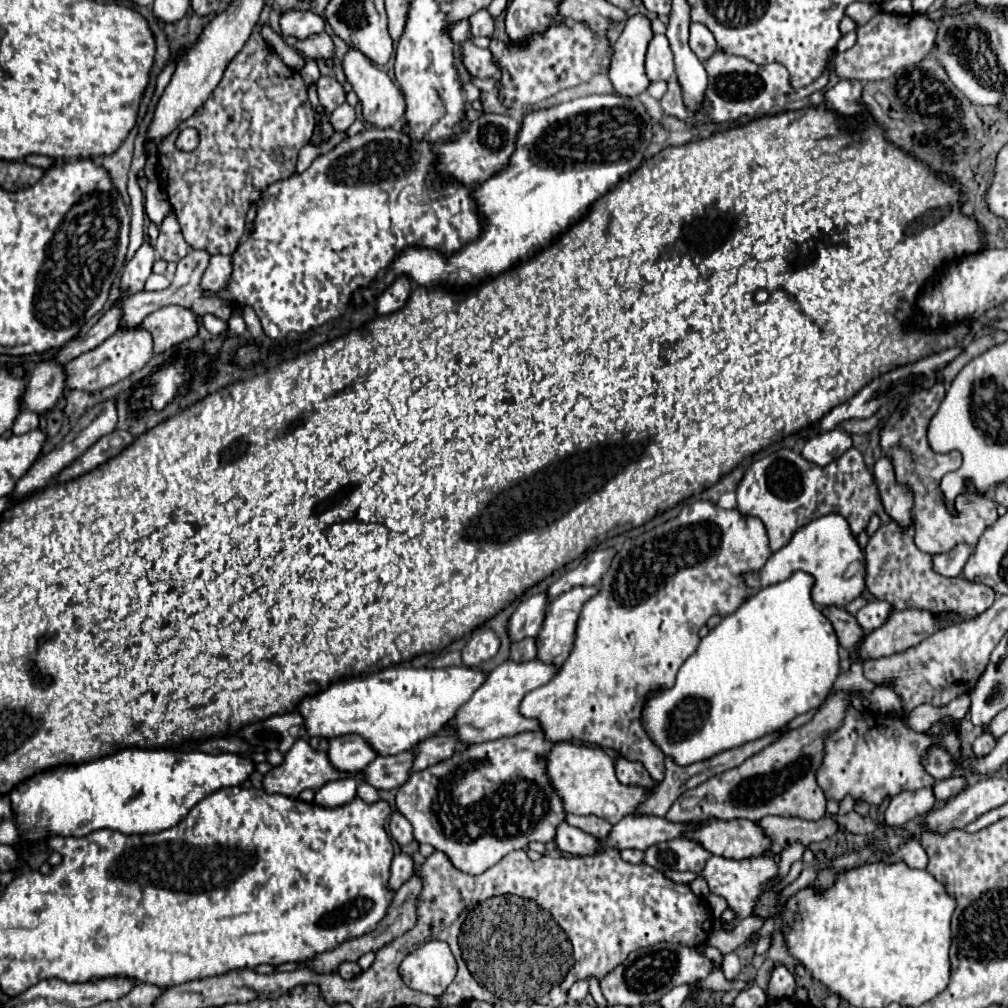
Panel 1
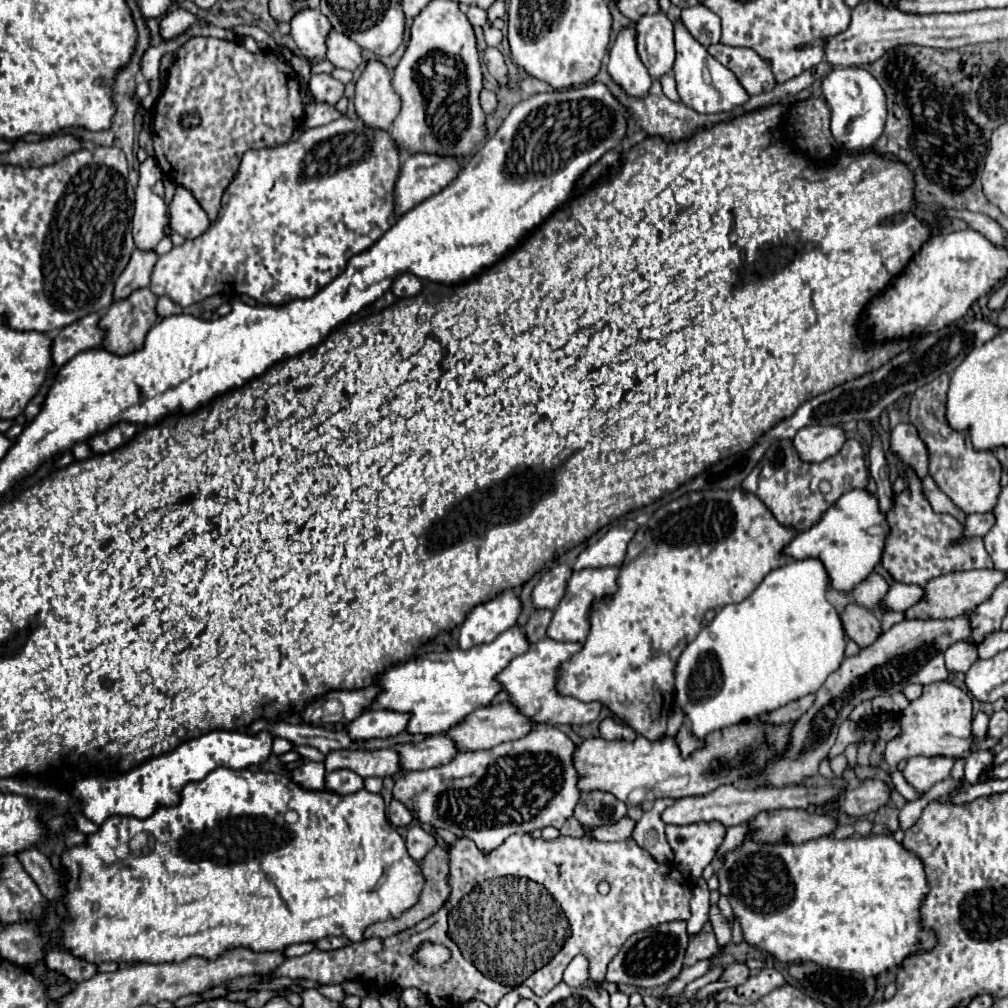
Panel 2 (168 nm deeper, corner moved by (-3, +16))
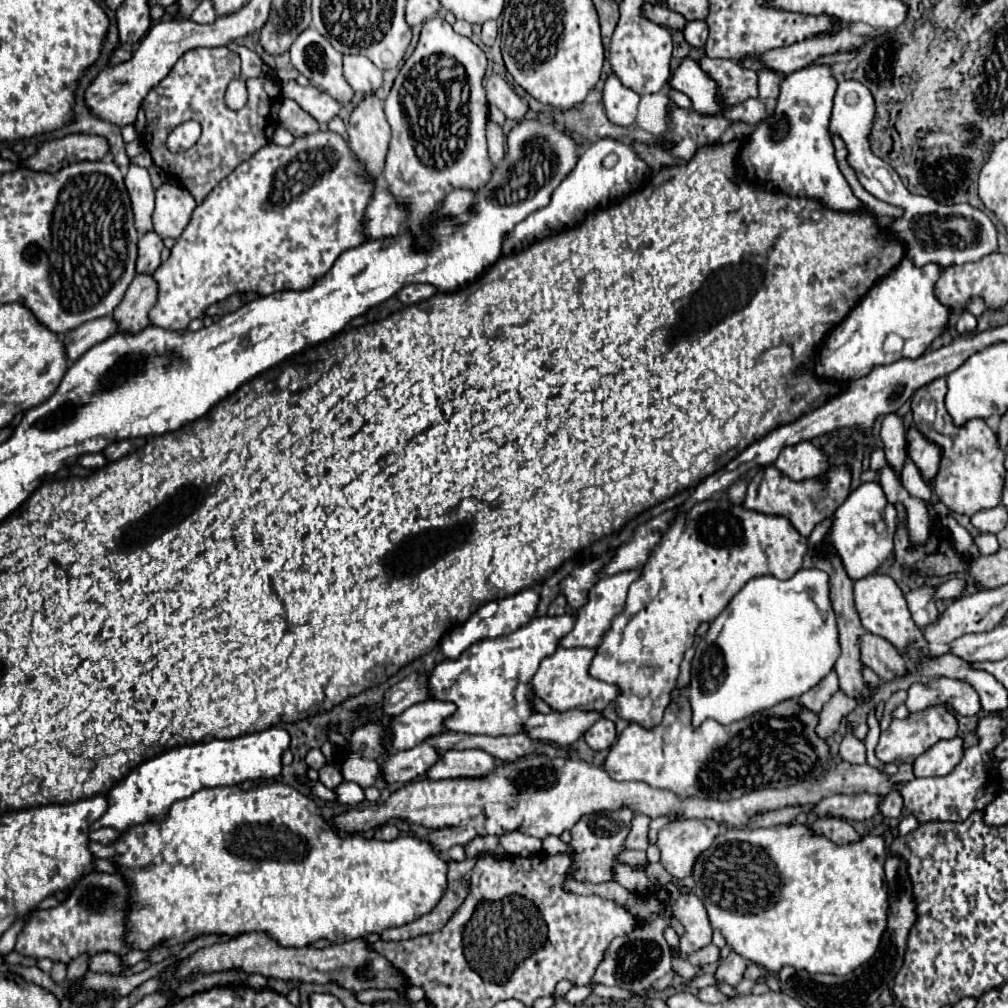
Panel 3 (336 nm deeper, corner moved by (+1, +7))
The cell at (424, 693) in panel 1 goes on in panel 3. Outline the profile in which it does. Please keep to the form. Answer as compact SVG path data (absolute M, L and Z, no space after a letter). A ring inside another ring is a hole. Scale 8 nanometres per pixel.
M561 615L561 617L539 617L529 621L529 625L503 635L495 639L485 639L475 645L471 645L465 653L461 653L459 659L445 659L435 665L431 673L427 673L427 693L435 701L451 701L457 705L455 713L445 717L443 727L453 733L473 733L473 735L515 735L523 731L521 721L527 719L531 713L531 697L533 691L529 687L531 677L535 675L541 659L549 657L557 645L559 639L571 631L573 627L573 617L571 615Z

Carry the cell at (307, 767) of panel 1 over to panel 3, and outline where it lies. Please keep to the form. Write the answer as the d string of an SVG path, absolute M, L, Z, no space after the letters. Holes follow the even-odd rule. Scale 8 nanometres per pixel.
M421 743L413 749L393 753L379 765L381 779L389 785L413 781L413 779L421 777L437 761L437 755L439 755L437 749L429 743Z

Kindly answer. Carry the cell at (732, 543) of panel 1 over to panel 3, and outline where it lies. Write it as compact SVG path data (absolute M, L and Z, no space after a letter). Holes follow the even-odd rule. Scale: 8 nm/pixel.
M711 497L703 503L697 503L687 511L681 511L673 517L673 521L669 523L669 529L661 535L661 541L659 545L655 545L645 561L645 565L639 569L639 579L629 587L629 597L627 597L627 603L625 603L625 609L613 617L611 621L611 627L609 631L605 631L603 635L603 641L599 643L599 647L595 649L595 657L591 661L591 667L589 667L589 675L599 679L599 681L605 681L609 685L617 685L617 697L615 697L615 711L617 715L627 721L627 723L637 723L641 725L643 729L653 729L661 723L663 719L663 711L665 707L669 705L669 699L671 699L671 691L675 687L675 681L677 681L677 675L679 675L679 665L683 661L683 655L689 647L693 647L693 641L695 641L695 629L701 625L701 623L711 623L727 605L729 601L757 575L775 575L779 579L785 579L785 577L791 577L797 569L801 569L803 565L803 557L805 553L809 551L809 541L797 533L797 529L791 525L789 519L785 517L777 517L777 515L765 515L765 513L757 513L757 511L749 511L745 509L743 505L731 505L731 501L727 499L719 499L719 497Z

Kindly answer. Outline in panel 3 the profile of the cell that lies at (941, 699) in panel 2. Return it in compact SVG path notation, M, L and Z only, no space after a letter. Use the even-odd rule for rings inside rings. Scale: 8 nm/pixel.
M931 705L923 711L911 713L905 719L893 719L889 729L881 733L879 745L875 749L875 755L881 763L913 763L921 753L925 753L929 747L933 747L941 739L953 739L959 735L959 723L957 719L951 719L951 709L945 705Z

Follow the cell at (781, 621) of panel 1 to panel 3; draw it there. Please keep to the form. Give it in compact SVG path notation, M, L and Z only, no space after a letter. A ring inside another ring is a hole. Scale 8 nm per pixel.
M799 569L789 579L777 579L773 575L751 579L731 599L727 609L711 623L709 631L699 641L699 645L695 647L695 657L693 657L693 665L691 665L691 679L689 679L689 685L687 685L691 713L693 713L693 727L697 729L705 719L715 719L721 725L731 725L733 721L741 721L745 717L751 717L753 713L761 713L761 709L771 709L773 705L777 705L781 701L801 697L801 693L807 693L809 689L813 689L813 685L817 685L817 681L821 681L821 677L827 677L833 671L833 665L835 665L839 653L841 651L839 651L839 641L837 641L837 623L835 623L835 613L833 613L831 601L829 601L829 579L823 571L819 571L819 569Z

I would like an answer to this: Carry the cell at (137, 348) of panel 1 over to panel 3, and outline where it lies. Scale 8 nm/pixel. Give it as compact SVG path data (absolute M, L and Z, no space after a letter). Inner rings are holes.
M135 275L121 305L113 311L121 333L139 333L149 325L149 309L157 301L157 283L151 275Z

